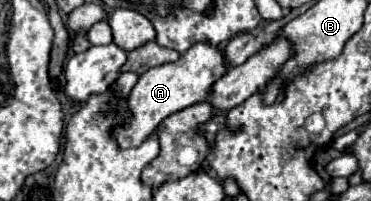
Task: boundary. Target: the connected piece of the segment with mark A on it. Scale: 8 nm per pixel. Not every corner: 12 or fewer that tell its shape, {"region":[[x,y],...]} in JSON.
{"region":[[198,42],[144,72],[130,92],[140,146],[166,116],[210,96],[230,64]]}

